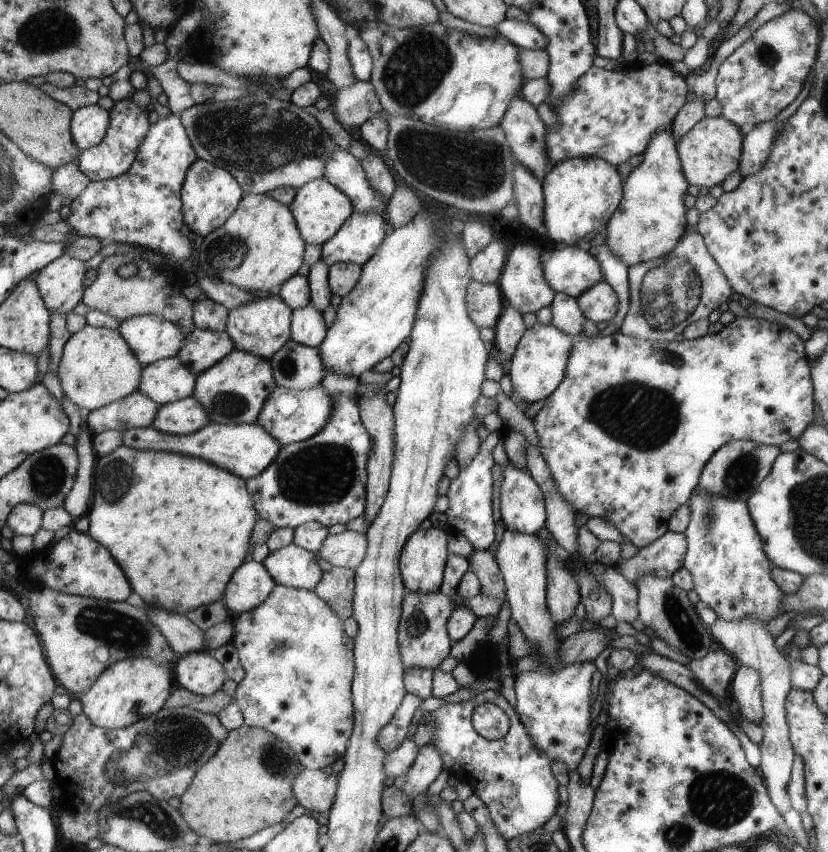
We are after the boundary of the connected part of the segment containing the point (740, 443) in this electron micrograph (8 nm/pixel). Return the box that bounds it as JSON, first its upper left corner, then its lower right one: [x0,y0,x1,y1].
[697,440,781,502]

